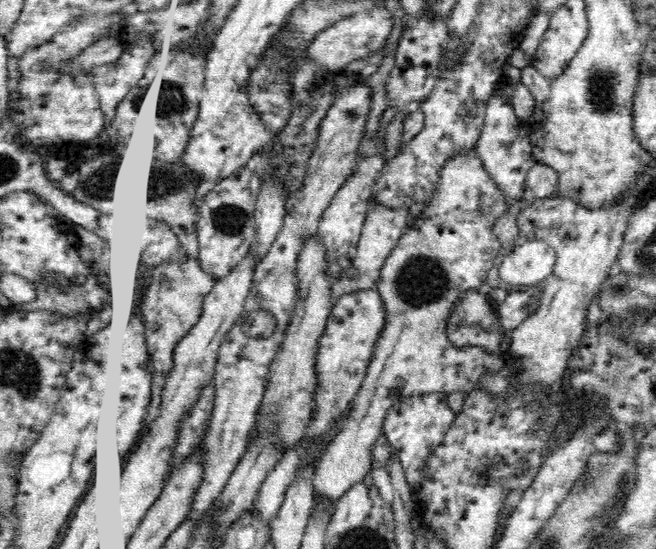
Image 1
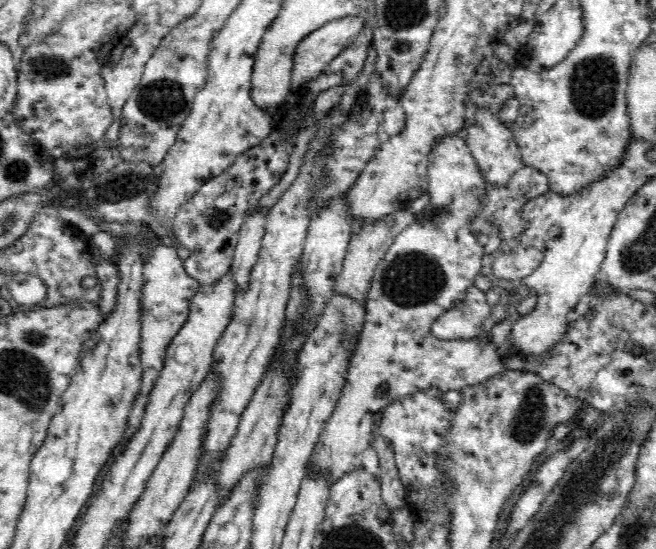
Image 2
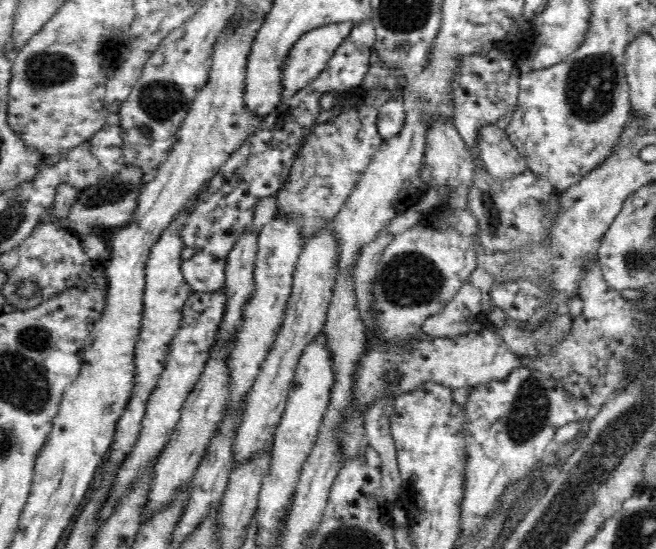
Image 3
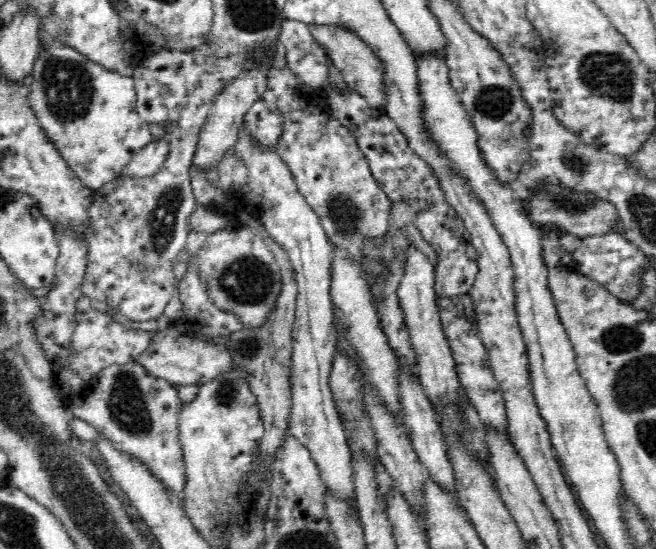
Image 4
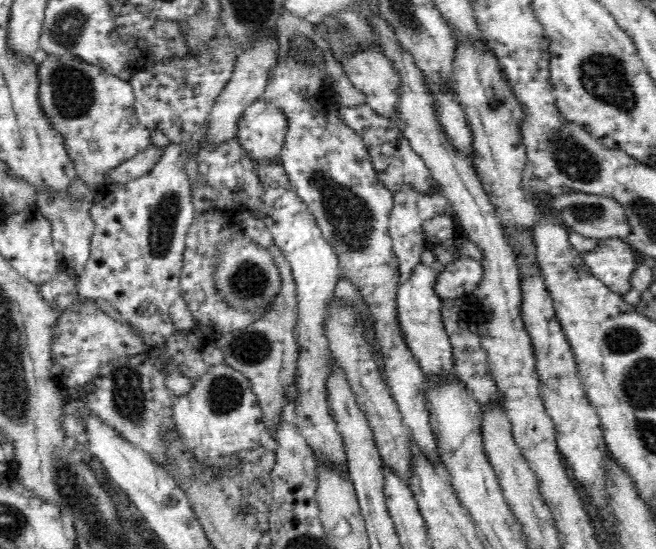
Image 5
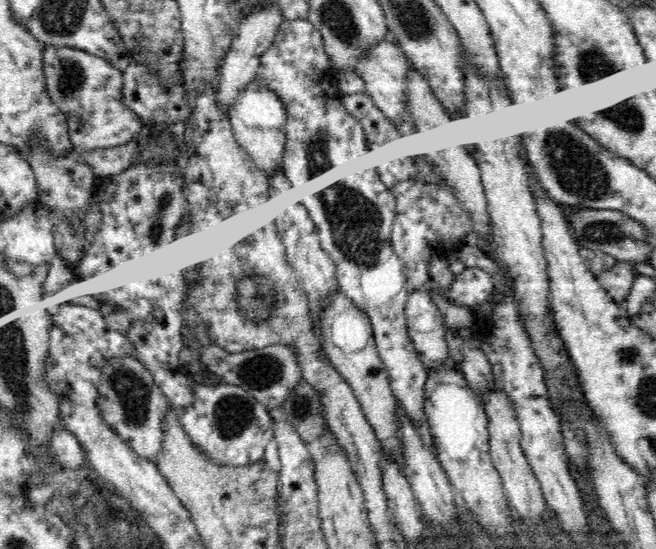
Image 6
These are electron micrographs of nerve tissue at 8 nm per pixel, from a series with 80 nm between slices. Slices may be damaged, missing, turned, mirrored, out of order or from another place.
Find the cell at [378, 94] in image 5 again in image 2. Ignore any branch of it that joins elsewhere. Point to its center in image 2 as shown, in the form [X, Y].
[318, 48]

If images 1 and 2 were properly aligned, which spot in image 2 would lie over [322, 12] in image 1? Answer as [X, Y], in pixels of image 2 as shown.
[313, 11]

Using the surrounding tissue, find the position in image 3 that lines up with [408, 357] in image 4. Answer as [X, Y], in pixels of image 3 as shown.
[247, 357]

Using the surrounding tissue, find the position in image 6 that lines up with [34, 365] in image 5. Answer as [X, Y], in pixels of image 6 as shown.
[36, 372]

